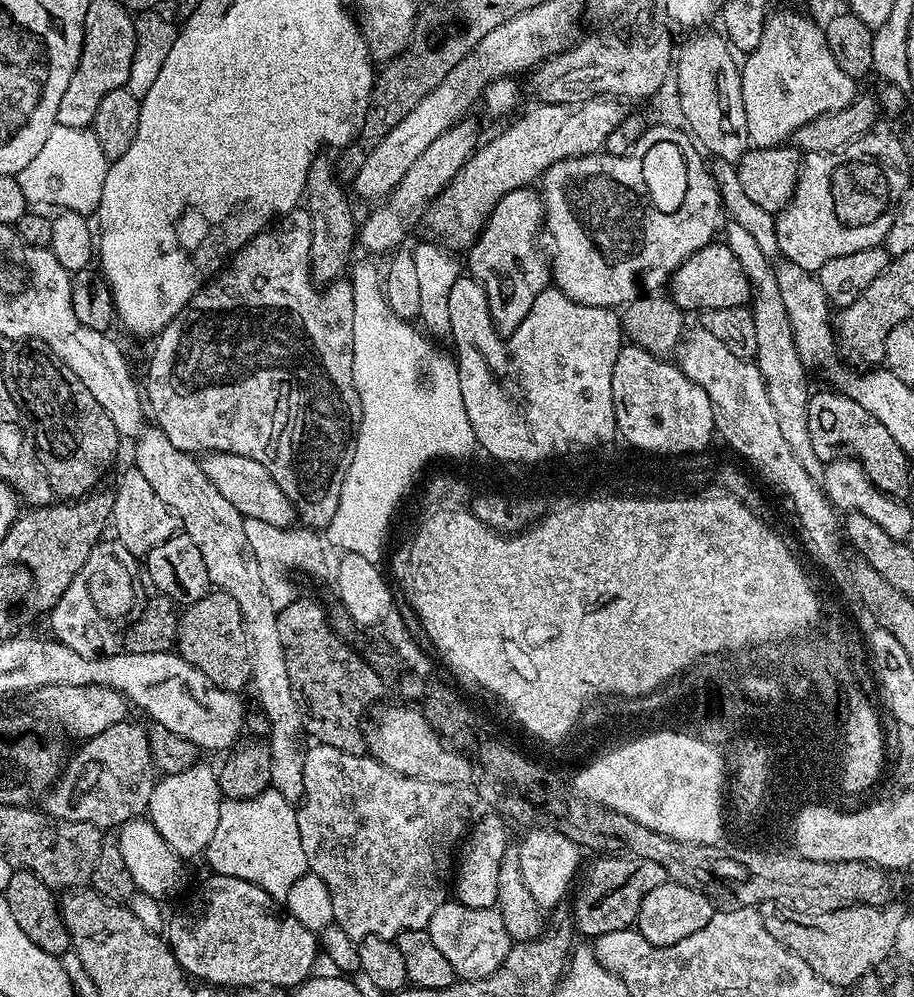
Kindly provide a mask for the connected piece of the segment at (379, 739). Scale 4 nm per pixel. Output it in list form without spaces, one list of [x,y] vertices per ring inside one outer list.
[[[407,703],[388,704],[376,712],[368,728],[368,748],[373,760],[398,774],[428,779],[430,782],[467,785],[472,779],[472,764],[464,756],[451,752],[439,732],[419,707]]]

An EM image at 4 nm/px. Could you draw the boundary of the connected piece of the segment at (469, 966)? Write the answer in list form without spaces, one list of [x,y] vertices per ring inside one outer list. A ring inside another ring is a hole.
[[[445,902],[438,906],[426,931],[434,946],[438,946],[450,966],[454,966],[457,977],[466,980],[482,980],[485,976],[493,976],[500,971],[514,943],[511,934],[506,930],[506,922],[502,922],[495,907],[471,908],[459,902]]]

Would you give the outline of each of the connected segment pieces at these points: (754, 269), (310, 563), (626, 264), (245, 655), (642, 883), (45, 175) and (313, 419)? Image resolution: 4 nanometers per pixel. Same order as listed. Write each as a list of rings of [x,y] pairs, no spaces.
[[[729,219],[725,223],[724,243],[731,253],[738,259],[739,266],[748,277],[748,284],[752,288],[750,307],[754,326],[757,331],[757,347],[755,364],[766,382],[767,393],[770,395],[770,404],[777,415],[778,426],[781,427],[782,438],[793,451],[794,458],[801,463],[803,470],[810,478],[820,484],[826,478],[825,463],[816,455],[813,443],[810,440],[808,426],[808,398],[810,387],[806,380],[807,367],[801,362],[794,346],[792,327],[783,305],[782,294],[778,287],[778,278],[775,265],[761,250],[758,242],[738,222]]]
[[[250,518],[245,519],[244,529],[246,530],[247,544],[251,547],[259,564],[267,596],[277,611],[284,609],[290,602],[299,597],[300,592],[298,592],[296,584],[291,578],[294,572],[302,570],[310,574],[318,574],[326,566],[324,548],[315,531],[296,532],[297,529],[294,528],[273,526],[270,522]]]
[[[697,147],[692,151],[692,178],[690,178],[690,188],[688,188],[688,198],[686,198],[686,202],[684,202],[684,206],[678,210],[678,214],[674,214],[674,216],[660,216],[660,218],[648,218],[648,222],[646,222],[646,230],[644,230],[644,238],[642,240],[638,240],[638,244],[636,244],[636,248],[634,250],[628,250],[628,252],[616,252],[614,250],[614,244],[610,244],[610,240],[612,240],[612,234],[610,232],[604,232],[604,230],[596,230],[596,228],[588,228],[586,226],[586,222],[578,222],[578,218],[574,218],[572,214],[570,214],[570,208],[566,208],[566,202],[568,202],[568,198],[564,198],[564,192],[560,190],[560,192],[556,192],[556,190],[550,190],[548,192],[548,196],[546,198],[546,181],[541,179],[538,184],[538,191],[540,194],[541,200],[544,201],[544,222],[542,225],[543,231],[546,233],[548,231],[548,236],[552,239],[552,256],[550,252],[550,276],[554,281],[555,287],[559,288],[561,292],[564,292],[572,299],[574,302],[578,302],[579,304],[585,304],[586,306],[594,306],[595,308],[606,308],[609,310],[619,309],[621,306],[625,304],[629,304],[630,301],[635,300],[637,296],[641,295],[642,289],[645,293],[648,294],[656,294],[661,291],[660,288],[669,283],[669,280],[672,277],[672,273],[675,272],[676,267],[680,265],[682,261],[685,260],[690,254],[694,254],[698,251],[699,248],[704,248],[707,244],[713,243],[714,237],[712,236],[715,232],[718,232],[718,226],[716,230],[716,223],[719,222],[720,216],[722,217],[722,205],[720,202],[720,193],[716,191],[716,181],[712,179],[712,174],[709,168],[709,165],[704,164],[705,157],[702,155],[701,149]]]
[[[209,590],[198,602],[187,605],[180,612],[174,648],[183,660],[190,662],[190,666],[202,670],[202,674],[206,674],[210,683],[216,688],[221,688],[223,692],[239,693],[240,688],[249,687],[252,678],[252,649],[248,647],[248,635],[242,618],[242,610],[238,602],[230,598],[230,594],[219,590]]]
[[[600,858],[588,868],[584,885],[577,887],[576,901],[572,904],[571,923],[575,931],[589,938],[605,936],[614,930],[631,928],[642,906],[642,898],[657,886],[669,883],[666,870],[650,858]]]
[[[57,124],[50,130],[42,150],[38,150],[36,157],[30,161],[30,166],[17,172],[15,178],[22,186],[22,194],[26,194],[29,205],[53,204],[56,210],[89,214],[100,207],[109,163],[92,130]]]
[[[293,210],[286,213],[279,222],[258,233],[244,247],[239,248],[231,257],[230,263],[215,278],[190,298],[190,302],[173,320],[155,337],[156,349],[152,352],[152,361],[148,364],[148,392],[146,388],[146,404],[156,415],[155,423],[178,446],[178,450],[193,454],[209,452],[229,452],[242,458],[254,458],[254,462],[262,462],[266,470],[278,482],[278,486],[286,498],[295,504],[301,521],[305,520],[312,530],[324,530],[332,523],[338,510],[338,502],[342,494],[342,482],[346,478],[346,470],[350,470],[350,462],[356,449],[356,435],[360,429],[363,411],[360,408],[358,390],[352,377],[352,359],[354,358],[354,294],[352,285],[347,279],[340,278],[329,283],[324,293],[320,293],[312,277],[311,244],[312,222],[314,216],[308,210]]]

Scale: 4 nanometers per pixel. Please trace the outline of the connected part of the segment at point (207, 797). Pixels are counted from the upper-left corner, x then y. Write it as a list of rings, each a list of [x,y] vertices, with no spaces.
[[[198,762],[182,774],[165,775],[156,784],[148,803],[148,818],[163,840],[183,858],[201,855],[218,826],[222,793],[219,775],[204,762]]]

